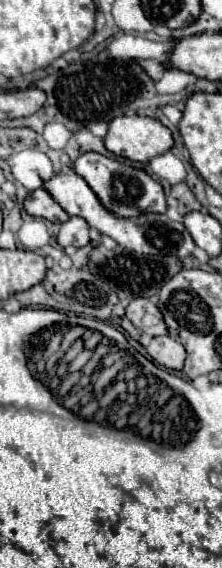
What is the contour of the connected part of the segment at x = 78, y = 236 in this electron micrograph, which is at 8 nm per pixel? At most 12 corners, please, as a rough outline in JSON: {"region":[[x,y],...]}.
{"region":[[70,217],[60,227],[62,247],[86,247],[90,227],[82,217]]}

